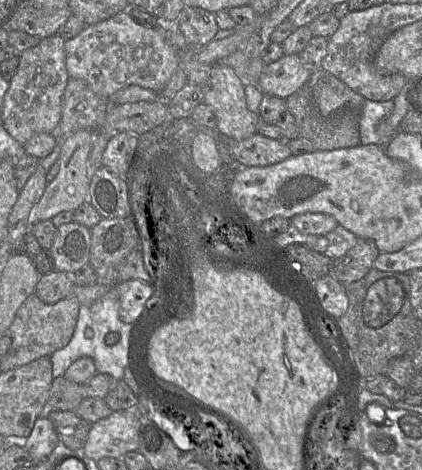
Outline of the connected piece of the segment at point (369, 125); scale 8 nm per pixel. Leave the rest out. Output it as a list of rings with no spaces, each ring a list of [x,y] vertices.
[[[365,99],[359,122],[360,145],[376,144],[380,146],[381,138],[377,133],[377,126],[383,118],[390,116],[393,109],[393,100],[371,101]]]

